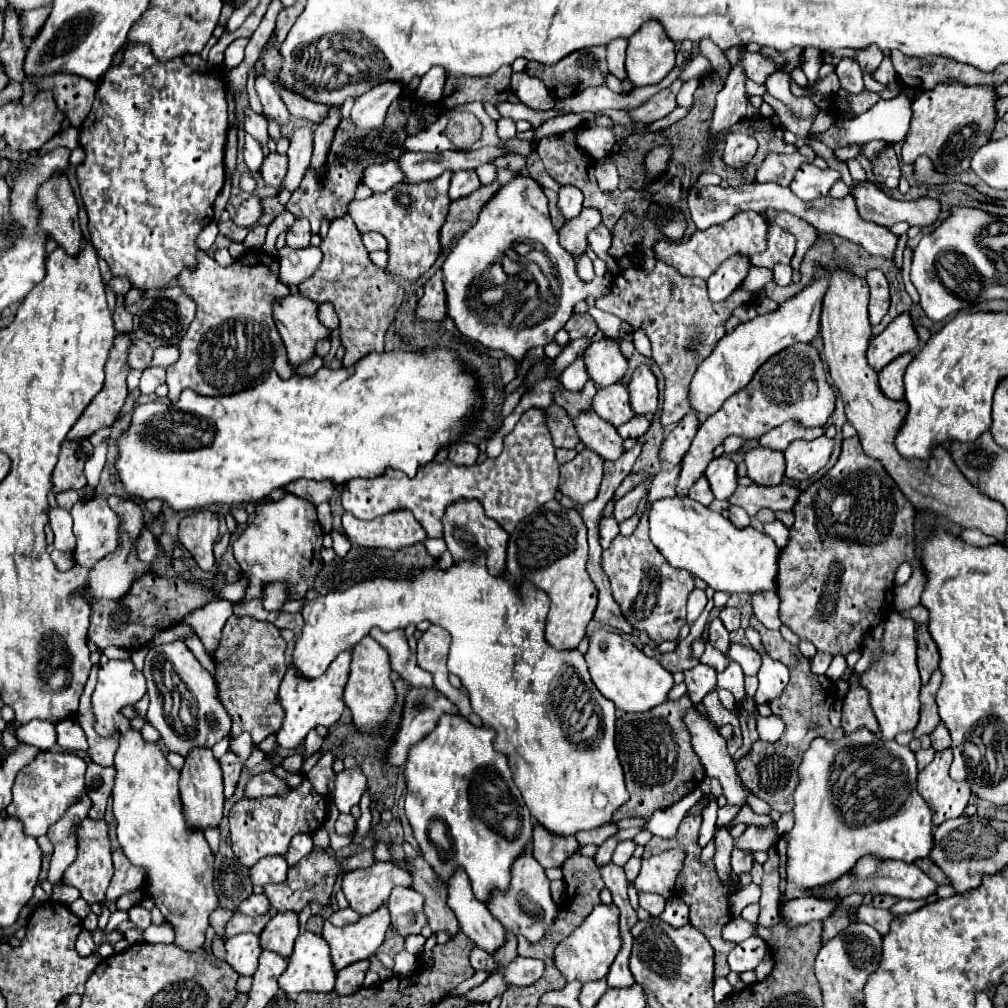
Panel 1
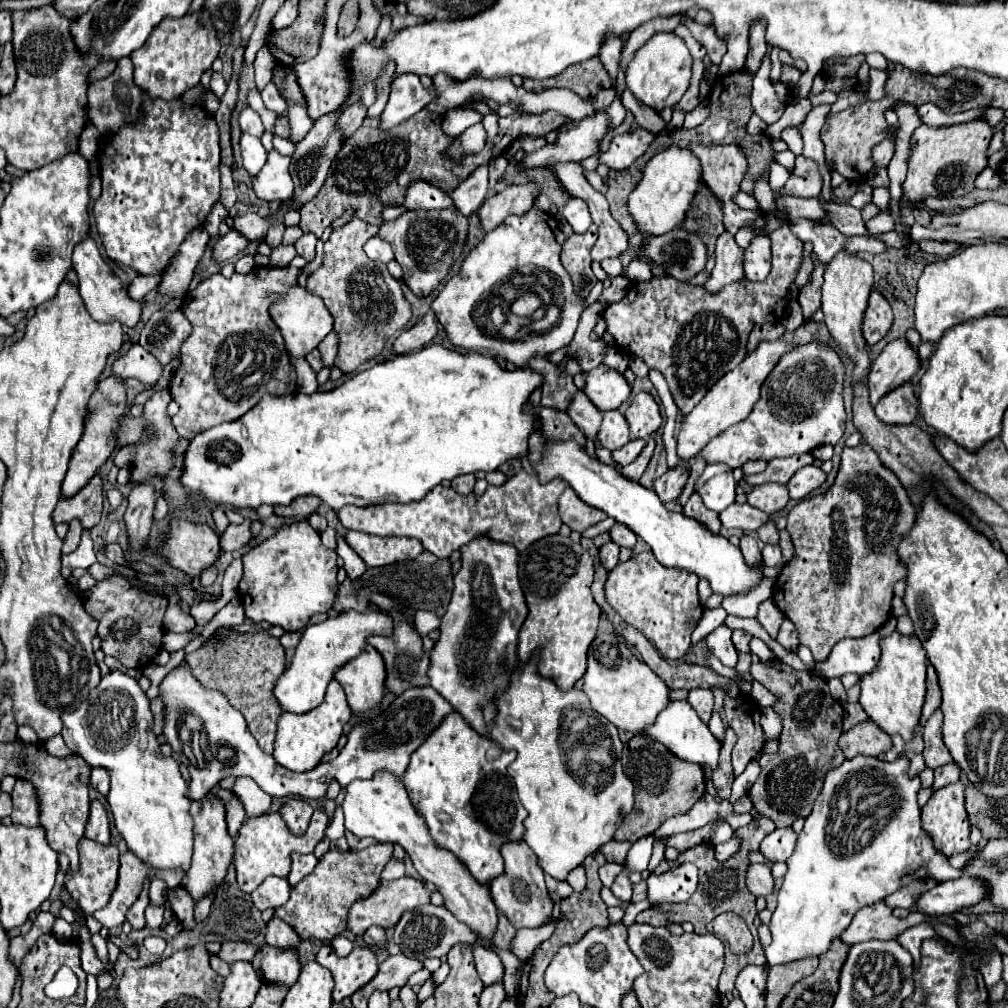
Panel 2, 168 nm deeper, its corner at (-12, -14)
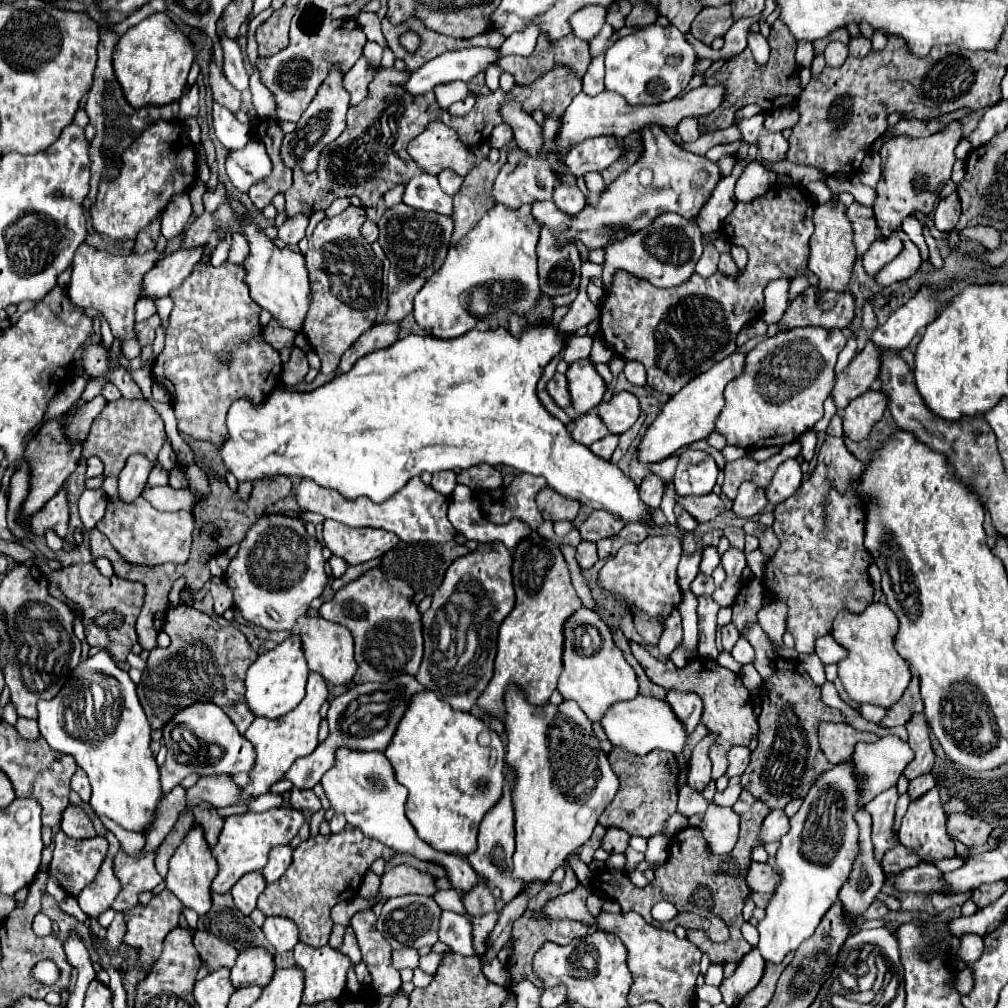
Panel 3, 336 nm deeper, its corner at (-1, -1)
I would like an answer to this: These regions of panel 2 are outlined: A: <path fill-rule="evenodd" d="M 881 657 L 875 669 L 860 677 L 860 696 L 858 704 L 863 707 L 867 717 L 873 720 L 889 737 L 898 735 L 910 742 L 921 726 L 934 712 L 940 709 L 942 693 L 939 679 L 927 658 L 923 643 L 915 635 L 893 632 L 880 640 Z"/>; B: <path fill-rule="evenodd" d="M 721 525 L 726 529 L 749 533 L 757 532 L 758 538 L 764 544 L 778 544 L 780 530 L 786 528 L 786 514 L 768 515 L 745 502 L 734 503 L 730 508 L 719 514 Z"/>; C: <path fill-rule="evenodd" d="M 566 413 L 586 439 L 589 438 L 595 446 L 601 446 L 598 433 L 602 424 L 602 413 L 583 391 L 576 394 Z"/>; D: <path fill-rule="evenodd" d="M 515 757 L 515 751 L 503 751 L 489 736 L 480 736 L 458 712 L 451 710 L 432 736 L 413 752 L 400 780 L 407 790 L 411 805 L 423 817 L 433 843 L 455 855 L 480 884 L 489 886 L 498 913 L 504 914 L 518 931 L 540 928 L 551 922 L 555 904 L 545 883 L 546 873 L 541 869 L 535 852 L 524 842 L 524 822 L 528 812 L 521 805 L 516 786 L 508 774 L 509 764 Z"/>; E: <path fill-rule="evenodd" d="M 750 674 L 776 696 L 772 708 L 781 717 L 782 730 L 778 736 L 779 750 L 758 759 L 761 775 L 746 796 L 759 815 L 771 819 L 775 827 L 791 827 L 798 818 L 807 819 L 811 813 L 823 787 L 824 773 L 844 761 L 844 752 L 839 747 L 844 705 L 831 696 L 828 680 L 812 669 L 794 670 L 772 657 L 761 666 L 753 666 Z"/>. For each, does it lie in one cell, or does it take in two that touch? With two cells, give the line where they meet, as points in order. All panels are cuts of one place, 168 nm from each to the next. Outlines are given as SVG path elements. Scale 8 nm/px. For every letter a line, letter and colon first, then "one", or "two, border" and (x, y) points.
A: two, border (928, 661), (925, 666), (926, 692), (919, 718), (921, 725)
B: two, border (779, 530), (770, 521), (764, 523), (756, 531)
C: one
D: two, border (523, 841), (508, 842), (501, 847), (504, 871), (488, 885)
E: one

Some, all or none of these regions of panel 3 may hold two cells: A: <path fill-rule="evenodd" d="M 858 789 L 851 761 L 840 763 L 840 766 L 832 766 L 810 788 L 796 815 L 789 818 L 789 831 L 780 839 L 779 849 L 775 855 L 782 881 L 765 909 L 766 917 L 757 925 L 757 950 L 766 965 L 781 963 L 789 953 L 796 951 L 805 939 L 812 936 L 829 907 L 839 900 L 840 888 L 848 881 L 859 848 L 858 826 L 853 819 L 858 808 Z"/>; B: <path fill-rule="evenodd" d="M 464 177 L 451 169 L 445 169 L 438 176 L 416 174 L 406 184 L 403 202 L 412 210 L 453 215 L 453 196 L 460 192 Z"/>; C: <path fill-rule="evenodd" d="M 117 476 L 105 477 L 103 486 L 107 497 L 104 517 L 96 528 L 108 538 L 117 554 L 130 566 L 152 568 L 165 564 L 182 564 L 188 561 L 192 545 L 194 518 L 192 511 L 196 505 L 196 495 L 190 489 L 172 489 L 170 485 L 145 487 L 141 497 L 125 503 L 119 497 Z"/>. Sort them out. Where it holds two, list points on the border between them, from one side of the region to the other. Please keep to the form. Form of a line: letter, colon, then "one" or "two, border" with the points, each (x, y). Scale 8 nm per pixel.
A: one
B: two, border (437, 176), (436, 181), (440, 188), (452, 196)
C: two, border (141, 497), (145, 498), (158, 510), (173, 511), (184, 509), (191, 512)

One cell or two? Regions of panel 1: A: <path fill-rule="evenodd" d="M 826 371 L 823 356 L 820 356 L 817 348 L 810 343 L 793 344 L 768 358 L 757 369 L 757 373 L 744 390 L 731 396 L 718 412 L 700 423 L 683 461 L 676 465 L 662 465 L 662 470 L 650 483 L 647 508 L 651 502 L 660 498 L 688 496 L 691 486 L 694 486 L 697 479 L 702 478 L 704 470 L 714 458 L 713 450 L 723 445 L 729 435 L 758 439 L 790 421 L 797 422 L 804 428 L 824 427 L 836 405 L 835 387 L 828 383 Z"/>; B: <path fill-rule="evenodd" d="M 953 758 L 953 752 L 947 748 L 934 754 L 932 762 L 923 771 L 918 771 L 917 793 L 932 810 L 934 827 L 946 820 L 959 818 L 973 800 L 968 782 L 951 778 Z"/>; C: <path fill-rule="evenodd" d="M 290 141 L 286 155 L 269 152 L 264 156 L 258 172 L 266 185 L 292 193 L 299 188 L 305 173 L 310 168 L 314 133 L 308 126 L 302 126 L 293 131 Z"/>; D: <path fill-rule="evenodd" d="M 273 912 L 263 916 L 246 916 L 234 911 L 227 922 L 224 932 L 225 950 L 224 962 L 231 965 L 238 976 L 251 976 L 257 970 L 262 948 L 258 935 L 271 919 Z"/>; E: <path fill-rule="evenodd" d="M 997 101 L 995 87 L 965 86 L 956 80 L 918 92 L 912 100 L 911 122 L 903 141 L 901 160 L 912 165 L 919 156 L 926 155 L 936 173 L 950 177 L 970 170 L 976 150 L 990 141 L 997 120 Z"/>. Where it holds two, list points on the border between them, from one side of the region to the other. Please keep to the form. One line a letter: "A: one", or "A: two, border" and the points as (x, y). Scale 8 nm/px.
A: two, border (680, 462), (680, 471), (675, 482), (676, 494)
B: one
C: two, border (286, 154), (287, 171), (282, 178), (280, 187)
D: two, border (257, 935), (252, 932), (242, 932), (224, 939)
E: one

